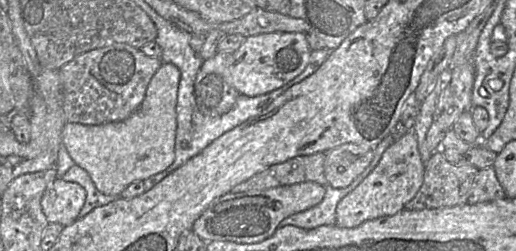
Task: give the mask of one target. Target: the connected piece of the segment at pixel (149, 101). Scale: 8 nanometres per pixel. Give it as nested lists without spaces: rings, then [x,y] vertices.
[[[162,63],[151,78],[140,107],[123,121],[102,125],[65,124],[61,137],[63,146],[74,164],[87,172],[100,193],[119,197],[131,183],[143,182],[173,163],[180,75],[177,66]]]

